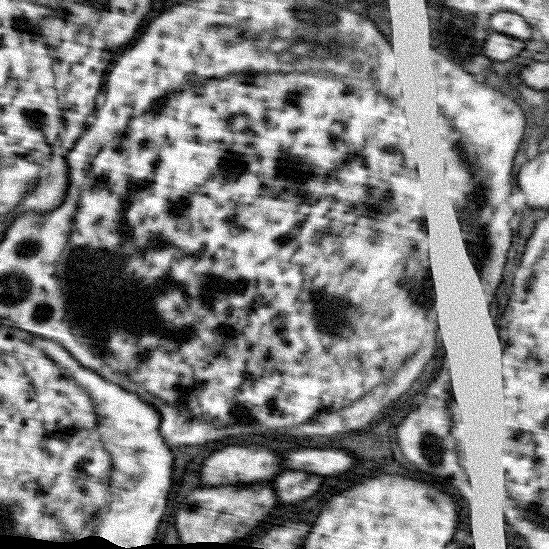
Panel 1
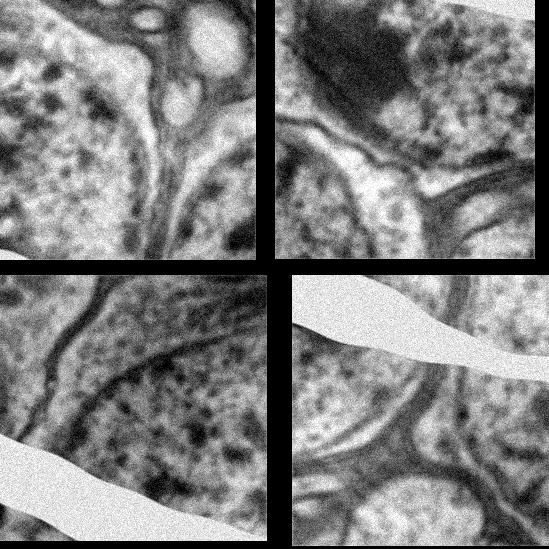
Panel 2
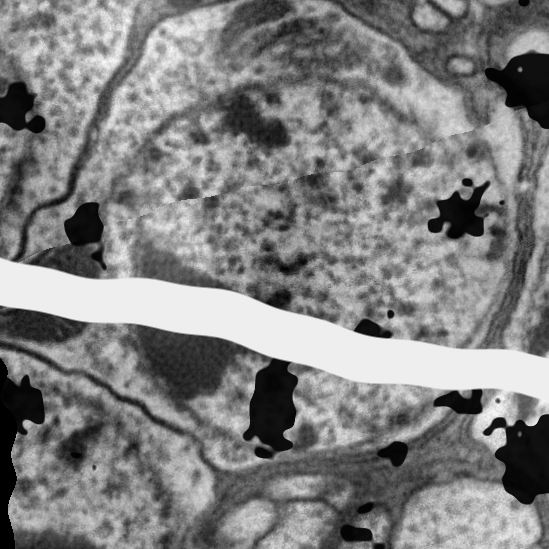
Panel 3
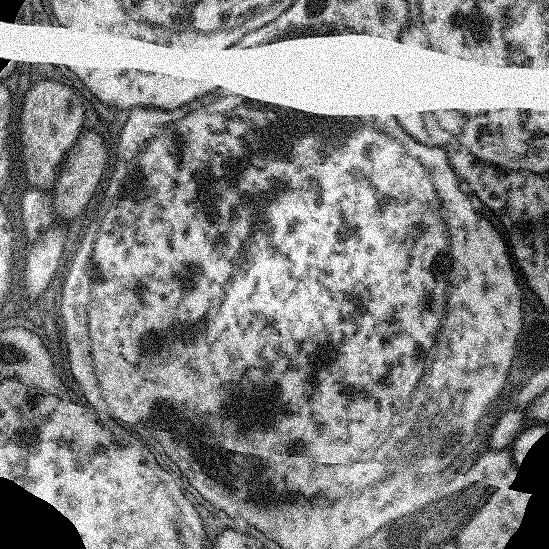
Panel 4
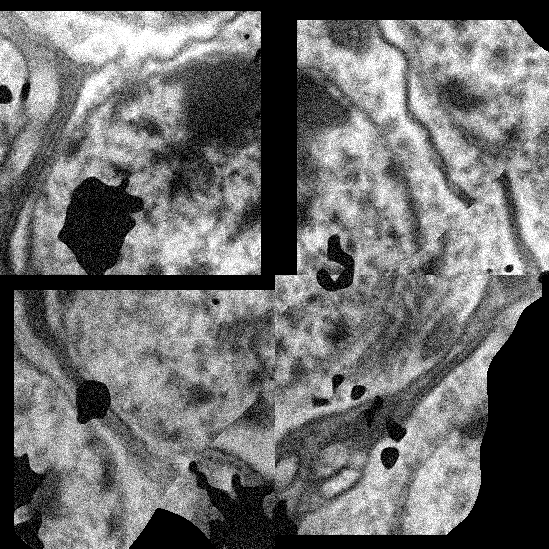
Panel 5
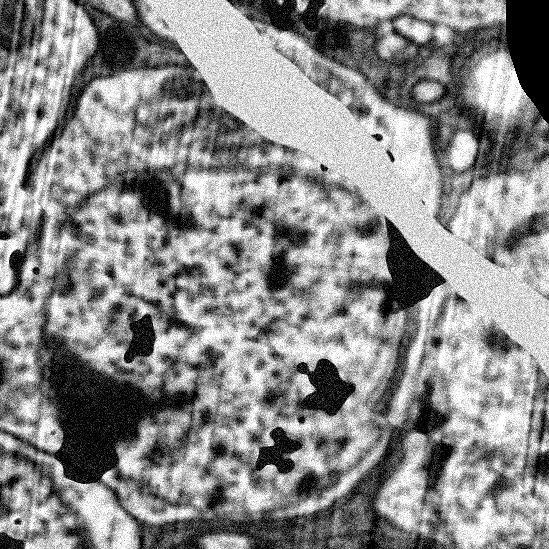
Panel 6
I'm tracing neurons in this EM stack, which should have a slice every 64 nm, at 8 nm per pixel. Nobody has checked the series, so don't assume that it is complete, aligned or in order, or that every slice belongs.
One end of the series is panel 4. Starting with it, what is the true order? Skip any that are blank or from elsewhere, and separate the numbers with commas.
4, 1, 2, 5, 6, 3

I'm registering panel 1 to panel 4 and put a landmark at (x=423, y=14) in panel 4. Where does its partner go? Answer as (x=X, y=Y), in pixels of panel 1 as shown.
(x=9, y=213)

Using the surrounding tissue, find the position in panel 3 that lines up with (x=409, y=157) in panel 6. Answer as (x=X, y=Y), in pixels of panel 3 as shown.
(x=454, y=124)

